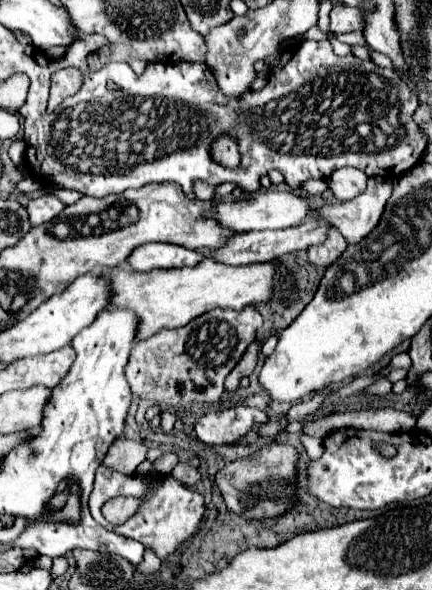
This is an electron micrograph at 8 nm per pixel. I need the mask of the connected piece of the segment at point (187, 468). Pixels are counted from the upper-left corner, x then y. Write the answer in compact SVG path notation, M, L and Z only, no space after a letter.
M178 462L178 464L174 466L172 474L174 474L178 480L186 482L190 488L200 482L200 472L196 472L194 466L190 466L190 464L186 464L186 462Z

